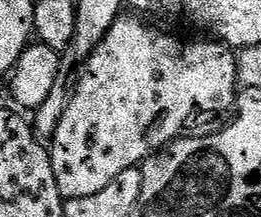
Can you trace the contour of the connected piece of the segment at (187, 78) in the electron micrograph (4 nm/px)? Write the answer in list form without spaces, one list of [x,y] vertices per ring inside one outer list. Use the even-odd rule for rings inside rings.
[[[131,18],[135,19],[116,19],[95,46],[78,72],[75,90],[67,100],[67,108],[61,113],[54,135],[50,136],[53,177],[57,177],[57,189],[64,200],[101,193],[101,189],[105,189],[105,185],[112,183],[122,171],[139,167],[160,149],[180,138],[184,134],[183,126],[194,115],[209,115],[236,106],[239,65],[232,48],[207,37],[178,39],[142,23],[139,20],[142,18]]]

